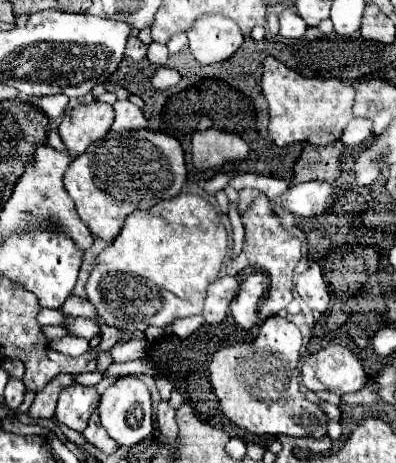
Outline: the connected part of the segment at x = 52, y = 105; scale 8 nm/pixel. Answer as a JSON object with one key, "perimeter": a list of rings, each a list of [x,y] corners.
{"perimeter":[[[46,96],[46,98],[24,98],[26,102],[38,106],[44,114],[48,114],[50,118],[58,118],[66,112],[68,106],[68,98],[66,96]]]}

